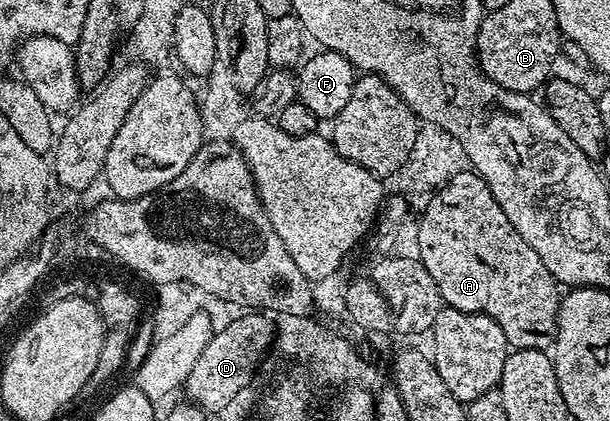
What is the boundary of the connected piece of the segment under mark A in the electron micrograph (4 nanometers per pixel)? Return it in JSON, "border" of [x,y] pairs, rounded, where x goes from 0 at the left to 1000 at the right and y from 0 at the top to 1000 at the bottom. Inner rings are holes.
{"border":[[[774,404],[744,413],[731,437],[710,458],[687,515],[690,515],[690,525],[684,532],[684,594],[680,594],[680,608],[685,618],[690,618],[693,632],[707,651],[708,667],[718,682],[725,715],[734,729],[759,736],[761,741],[789,741],[798,755],[818,765],[818,784],[825,784],[836,829],[884,827],[893,831],[905,819],[908,803],[913,800],[913,748],[916,746],[921,705],[915,670],[903,651],[903,641],[897,641],[897,632],[890,632],[890,613],[884,613],[884,603],[877,603],[877,594],[870,594],[870,584],[864,584],[864,575],[857,575],[857,565],[844,546],[844,537],[838,537],[838,527],[831,527],[831,508],[825,508],[818,480],[811,480],[811,461],[805,461],[805,451],[792,420],[784,418]]]}

